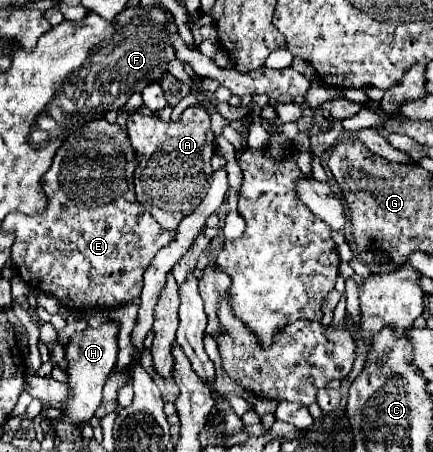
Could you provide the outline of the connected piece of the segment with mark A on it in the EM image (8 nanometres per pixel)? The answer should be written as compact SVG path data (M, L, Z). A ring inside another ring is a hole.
M200 103L188 107L178 121L170 121L170 123L164 123L158 115L142 117L138 113L132 113L128 117L126 133L130 137L138 161L138 167L134 171L134 187L140 205L158 221L162 229L176 229L180 221L188 213L192 213L192 209L196 209L196 205L200 203L200 199L208 189L208 179L212 175L210 159L214 155L214 133L210 131L210 113Z

